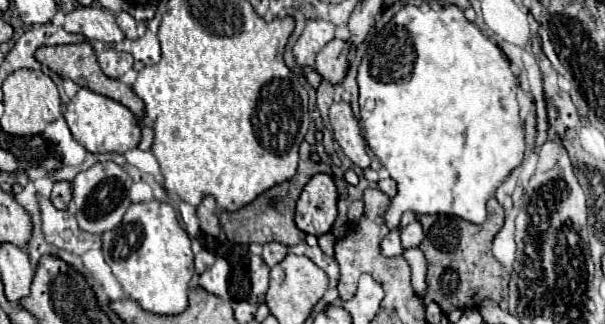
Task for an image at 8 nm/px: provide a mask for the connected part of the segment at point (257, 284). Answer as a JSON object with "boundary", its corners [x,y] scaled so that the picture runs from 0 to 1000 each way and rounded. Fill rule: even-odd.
{"boundary":[[[413,787],[412,858],[415,877],[413,926],[431,926],[445,870],[445,821],[431,790]]]}

